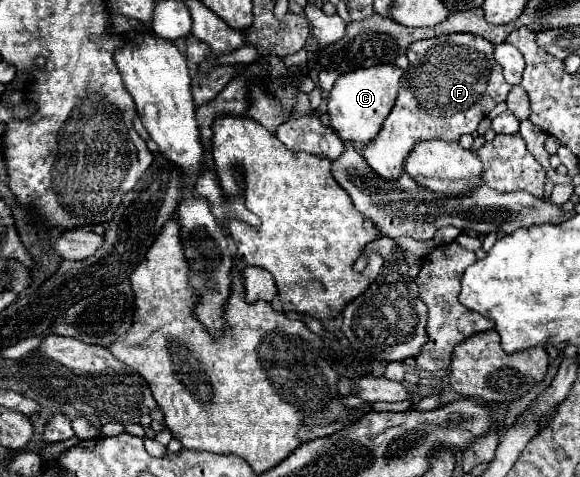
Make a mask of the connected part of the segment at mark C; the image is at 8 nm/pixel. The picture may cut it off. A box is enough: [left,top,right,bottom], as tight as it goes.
[327,64,403,148]

